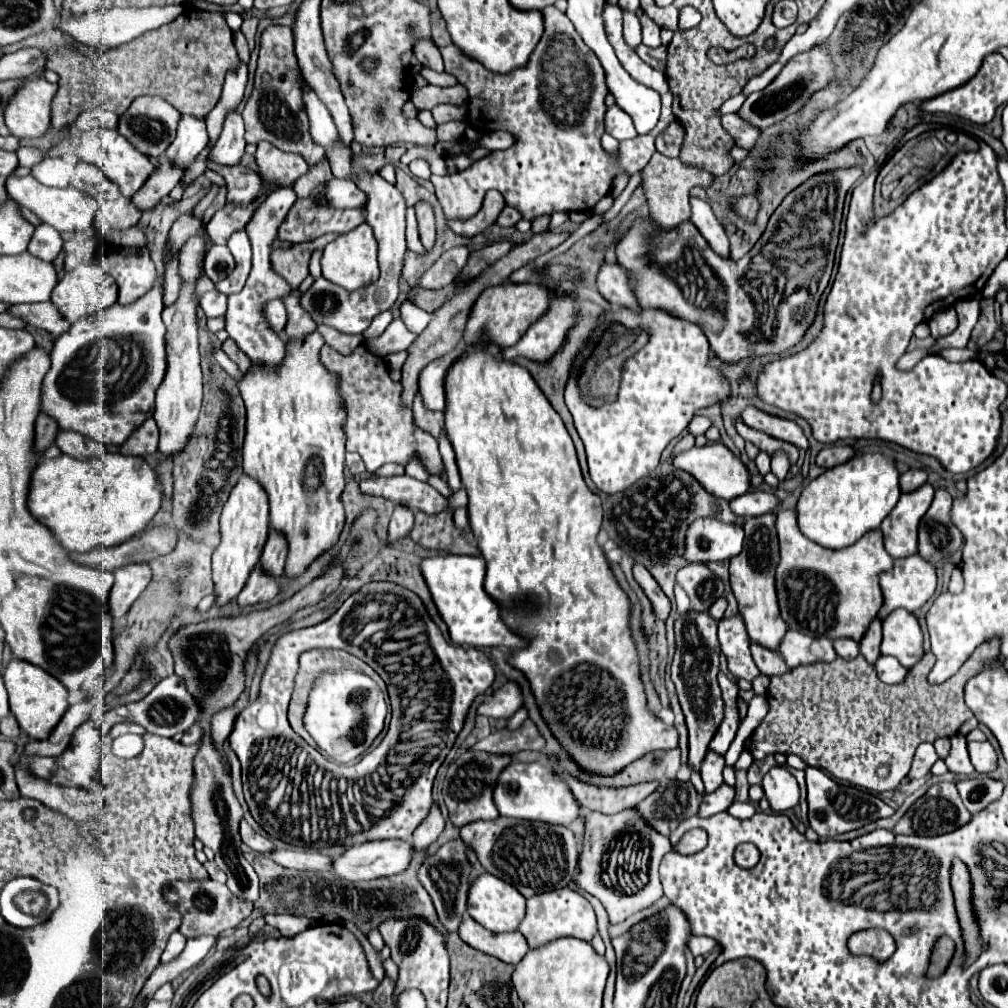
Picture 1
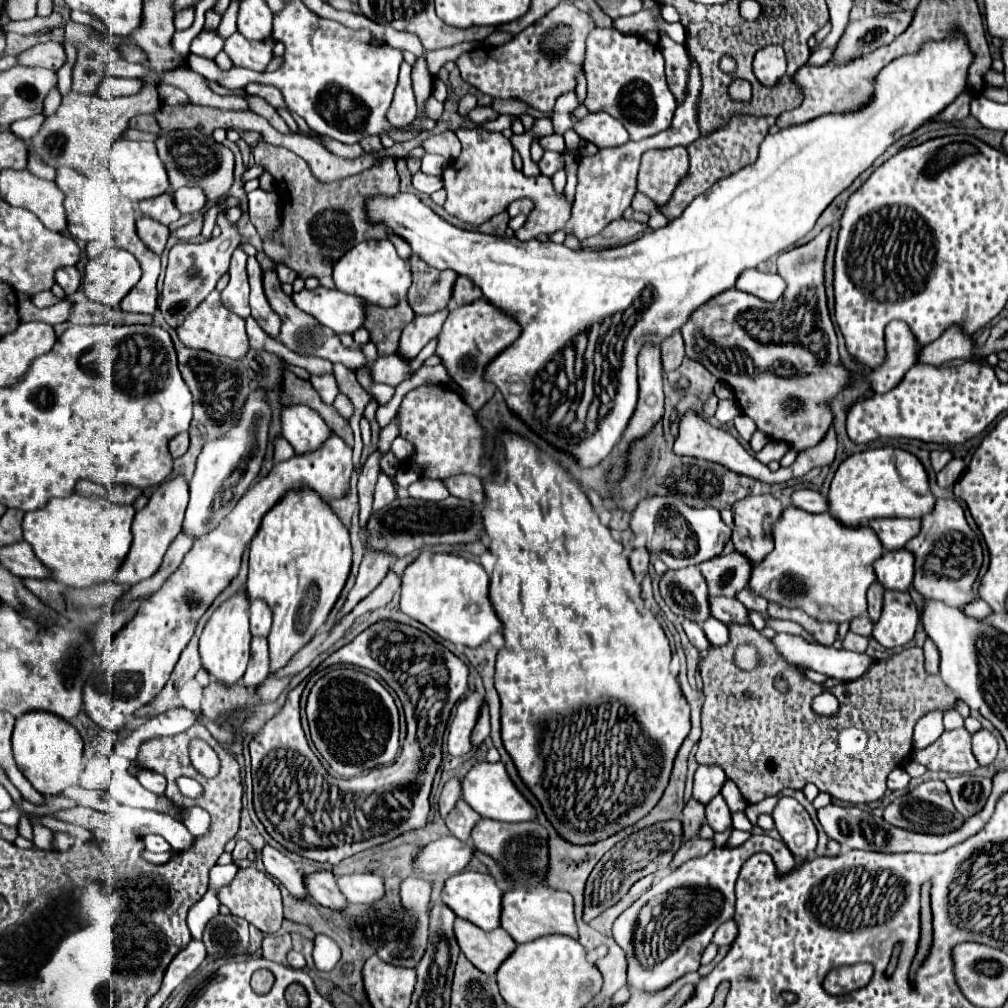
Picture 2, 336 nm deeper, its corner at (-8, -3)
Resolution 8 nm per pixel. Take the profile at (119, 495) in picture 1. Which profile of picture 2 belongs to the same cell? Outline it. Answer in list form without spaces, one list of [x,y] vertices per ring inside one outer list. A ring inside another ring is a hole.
[[[72,493],[70,497],[50,499],[48,505],[40,511],[26,513],[22,521],[22,529],[24,529],[24,541],[30,543],[34,555],[52,571],[54,581],[66,587],[84,589],[104,581],[112,581],[114,575],[118,573],[132,545],[132,531],[130,531],[132,519],[134,519],[134,507],[112,505],[110,501],[104,501],[104,499],[82,497],[78,493]]]

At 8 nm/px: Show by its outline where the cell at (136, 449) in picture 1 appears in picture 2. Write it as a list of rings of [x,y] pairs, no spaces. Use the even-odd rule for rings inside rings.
[[[180,433],[170,441],[170,453],[176,459],[176,457],[182,457],[186,451],[188,451],[188,433]]]

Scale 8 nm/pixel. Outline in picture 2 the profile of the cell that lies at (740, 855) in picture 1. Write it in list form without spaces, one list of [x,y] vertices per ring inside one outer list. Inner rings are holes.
[[[752,835],[744,845],[740,845],[738,849],[726,849],[726,847],[718,847],[718,849],[712,849],[706,857],[702,859],[696,859],[696,861],[688,861],[686,865],[678,867],[674,873],[668,873],[666,877],[662,877],[660,881],[656,881],[646,893],[642,893],[616,921],[614,921],[614,941],[624,949],[626,957],[628,957],[628,985],[632,989],[642,989],[642,991],[658,991],[666,985],[670,985],[672,981],[680,979],[684,973],[688,971],[698,971],[700,967],[700,955],[702,951],[708,947],[708,943],[712,941],[712,935],[716,933],[716,929],[734,917],[734,883],[738,879],[738,873],[744,865],[744,861],[748,861],[754,853],[768,853],[776,865],[776,871],[778,875],[788,875],[790,871],[796,869],[796,861],[792,857],[792,853],[786,849],[786,845],[782,841],[776,841],[768,835]],[[654,899],[664,899],[662,901],[662,909],[656,917],[656,927],[650,935],[648,941],[644,941],[642,937],[642,943],[636,943],[636,927],[638,927],[638,915],[642,911],[644,905],[648,905],[650,901]]]

